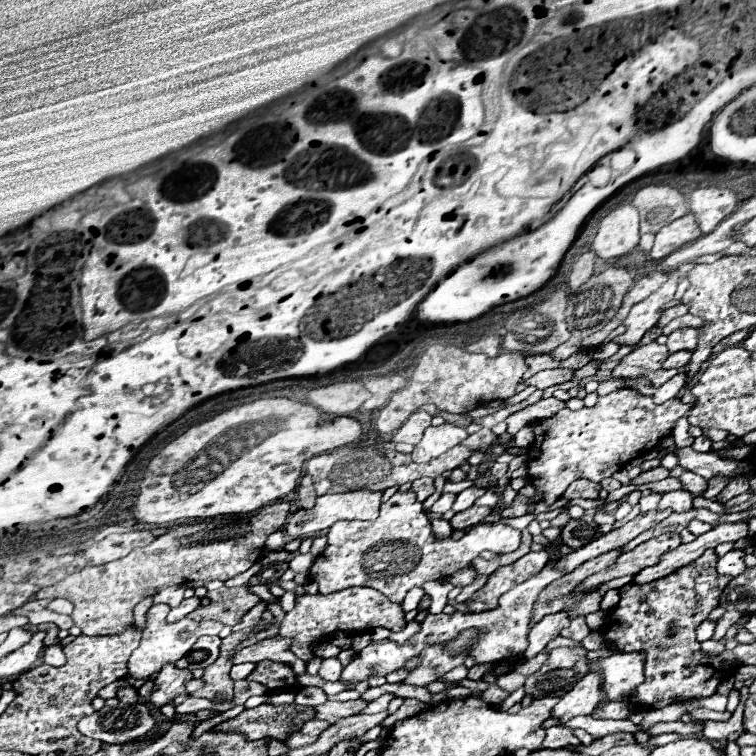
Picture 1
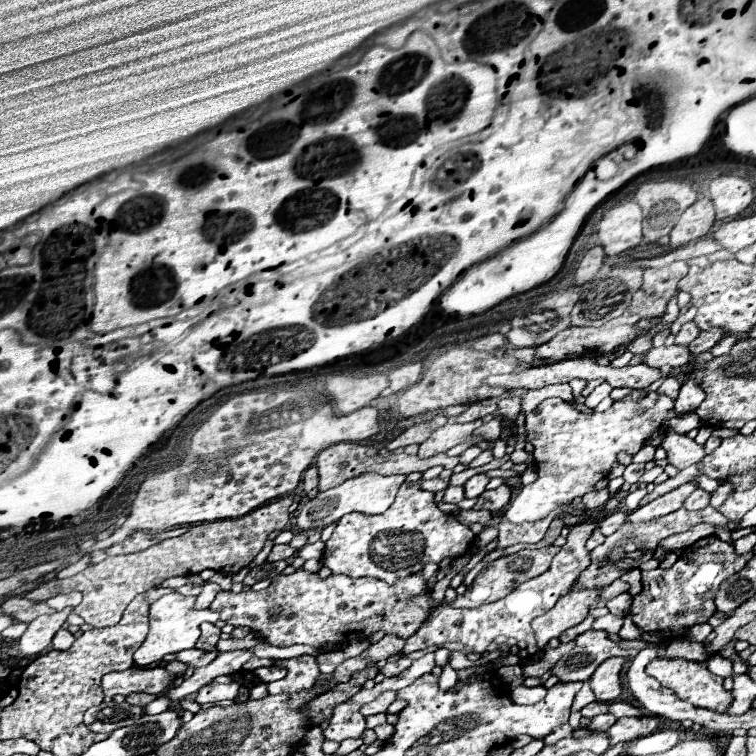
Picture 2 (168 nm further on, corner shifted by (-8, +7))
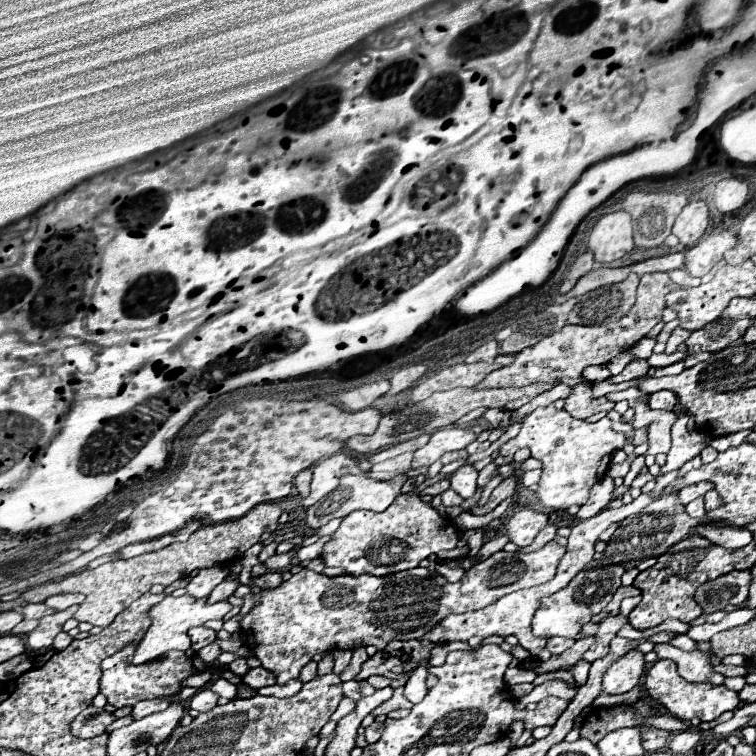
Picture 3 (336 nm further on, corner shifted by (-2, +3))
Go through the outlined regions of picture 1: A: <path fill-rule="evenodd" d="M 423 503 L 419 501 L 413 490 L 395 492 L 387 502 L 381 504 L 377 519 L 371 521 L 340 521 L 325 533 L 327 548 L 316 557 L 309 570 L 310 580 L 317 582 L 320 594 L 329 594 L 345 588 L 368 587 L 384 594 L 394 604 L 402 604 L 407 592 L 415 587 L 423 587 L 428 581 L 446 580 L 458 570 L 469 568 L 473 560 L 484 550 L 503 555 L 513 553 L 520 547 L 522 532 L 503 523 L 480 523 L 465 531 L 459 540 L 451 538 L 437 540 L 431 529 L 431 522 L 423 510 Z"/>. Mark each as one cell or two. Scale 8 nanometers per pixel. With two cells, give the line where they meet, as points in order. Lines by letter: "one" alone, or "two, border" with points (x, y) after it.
A: one

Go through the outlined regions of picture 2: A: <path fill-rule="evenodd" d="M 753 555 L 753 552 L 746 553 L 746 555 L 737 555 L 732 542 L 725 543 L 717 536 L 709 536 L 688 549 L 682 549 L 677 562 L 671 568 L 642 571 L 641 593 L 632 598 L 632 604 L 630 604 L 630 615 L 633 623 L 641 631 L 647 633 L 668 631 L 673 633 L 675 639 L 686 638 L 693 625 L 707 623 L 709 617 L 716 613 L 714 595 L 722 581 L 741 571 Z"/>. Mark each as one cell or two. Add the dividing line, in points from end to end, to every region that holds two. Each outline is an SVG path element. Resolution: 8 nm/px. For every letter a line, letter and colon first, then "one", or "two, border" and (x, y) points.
A: one

